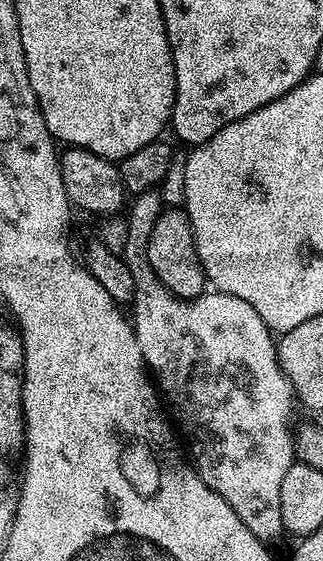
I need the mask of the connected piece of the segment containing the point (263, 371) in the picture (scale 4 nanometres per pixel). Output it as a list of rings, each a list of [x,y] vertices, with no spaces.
[[[157,191],[136,194],[127,209],[127,214],[129,213],[129,226],[125,229],[125,251],[123,251],[123,258],[127,267],[130,268],[131,276],[134,280],[134,297],[131,302],[133,317],[131,313],[131,324],[133,333],[137,336],[139,351],[143,355],[146,366],[155,374],[155,385],[159,390],[160,396],[166,402],[169,400],[171,404],[177,405],[173,409],[174,415],[177,416],[177,421],[181,424],[182,431],[187,436],[193,437],[189,441],[190,454],[188,453],[188,456],[191,458],[193,468],[197,470],[197,476],[203,479],[203,483],[207,483],[207,487],[211,487],[211,491],[215,491],[232,507],[235,515],[239,515],[239,519],[243,519],[243,523],[247,527],[247,531],[251,531],[251,535],[255,535],[260,541],[273,543],[277,536],[282,536],[285,533],[283,515],[279,511],[279,487],[283,483],[283,475],[287,475],[289,468],[295,464],[295,429],[289,426],[293,421],[293,405],[295,406],[293,384],[289,382],[287,375],[281,370],[281,365],[277,361],[277,341],[274,334],[263,323],[263,319],[259,319],[259,311],[255,311],[255,307],[251,307],[251,303],[247,303],[243,299],[235,299],[235,295],[227,295],[226,293],[218,293],[216,291],[206,291],[201,294],[199,303],[190,303],[176,297],[167,287],[163,287],[163,283],[157,278],[151,263],[147,259],[149,236],[151,231],[155,231],[155,223],[162,211],[161,194]]]

